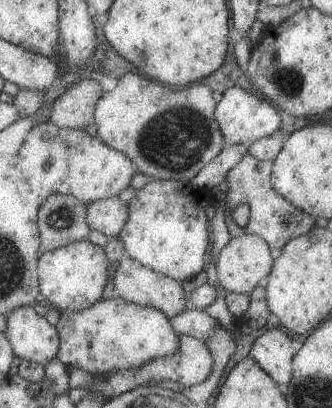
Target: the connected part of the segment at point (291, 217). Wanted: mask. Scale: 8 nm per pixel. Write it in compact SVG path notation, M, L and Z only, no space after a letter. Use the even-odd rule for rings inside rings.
M249 153L235 169L228 173L229 191L225 205L225 223L233 239L245 234L259 234L265 238L265 241L269 242L273 249L283 249L289 241L304 236L315 227L315 217L310 213L305 213L305 210L299 209L296 205L293 205L293 202L277 193L272 182L273 170L274 161L260 160ZM241 203L247 203L251 209L249 222L244 227L238 225L237 221L233 219L233 211Z

